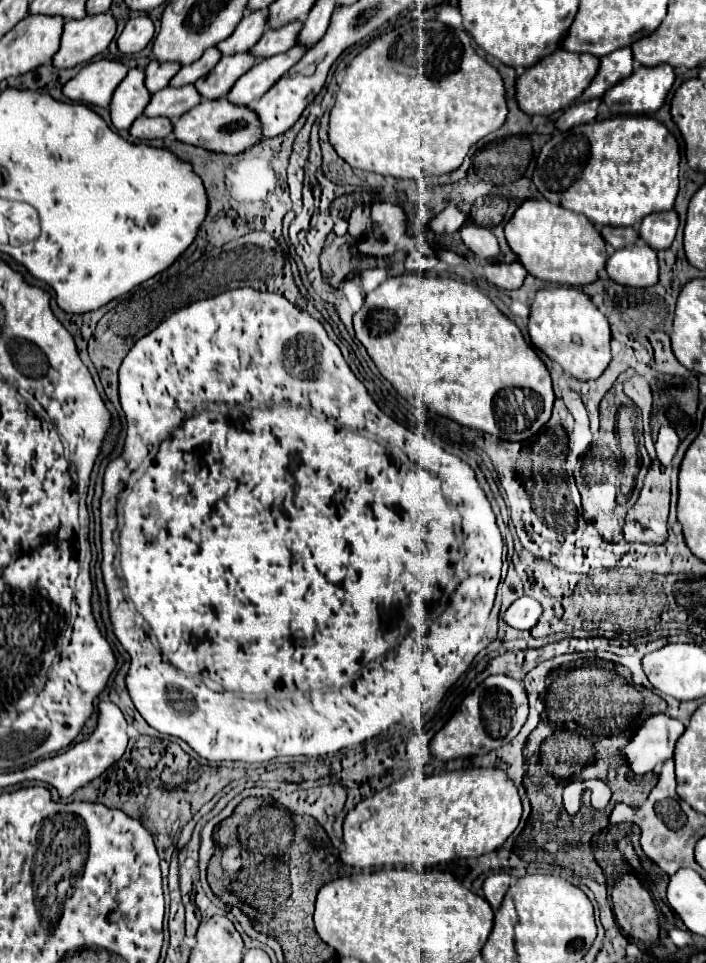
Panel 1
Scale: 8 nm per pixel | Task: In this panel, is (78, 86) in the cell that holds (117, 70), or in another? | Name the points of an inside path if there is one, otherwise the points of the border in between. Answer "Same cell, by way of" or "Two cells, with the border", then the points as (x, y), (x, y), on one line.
Same cell, by way of (104, 64)

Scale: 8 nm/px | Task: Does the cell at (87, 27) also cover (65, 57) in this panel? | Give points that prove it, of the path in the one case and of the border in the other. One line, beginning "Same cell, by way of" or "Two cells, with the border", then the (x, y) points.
Same cell, by way of (76, 42)

